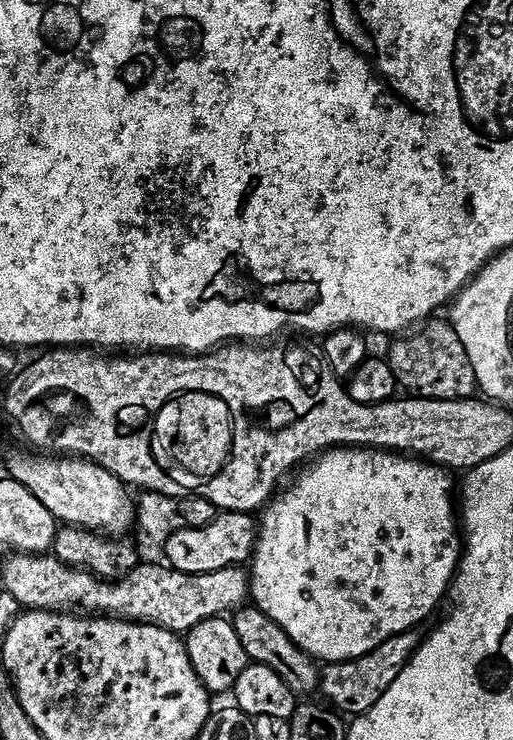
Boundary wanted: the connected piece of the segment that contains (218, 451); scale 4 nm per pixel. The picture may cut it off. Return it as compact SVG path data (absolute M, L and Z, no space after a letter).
M190 391L179 393L167 401L163 414L153 419L152 458L157 469L176 486L192 492L201 489L203 484L221 469L232 450L232 415L226 402L209 392Z

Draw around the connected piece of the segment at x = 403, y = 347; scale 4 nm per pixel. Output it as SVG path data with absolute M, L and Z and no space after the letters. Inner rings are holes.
M429 319L423 326L393 340L396 341L389 346L386 359L390 370L394 370L397 385L405 393L429 396L438 401L466 400L477 391L474 366L470 366L466 349L462 347L462 341L458 339L458 334L454 334L447 319Z

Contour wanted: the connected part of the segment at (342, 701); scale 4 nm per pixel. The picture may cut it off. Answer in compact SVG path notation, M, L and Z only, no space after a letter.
M416 630L399 632L358 658L325 663L320 668L319 695L324 695L323 699L341 713L363 714L370 706L374 706L374 702L378 702L378 698L382 698L386 686L394 682L398 670L402 670L402 666L410 659L414 649L420 645L422 636L418 633Z

